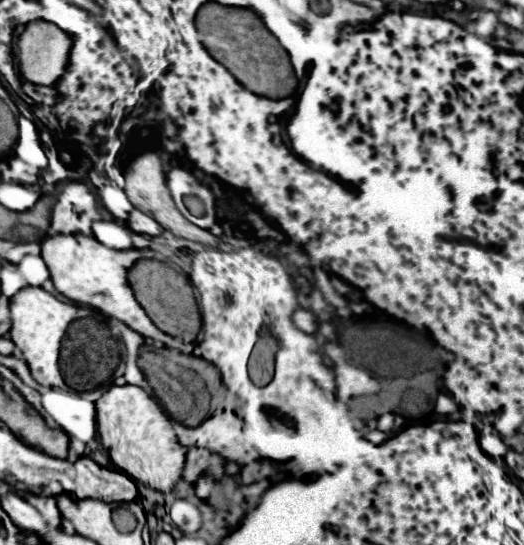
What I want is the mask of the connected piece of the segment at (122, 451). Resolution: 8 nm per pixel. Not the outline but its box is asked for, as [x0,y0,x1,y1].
[95,385,187,493]

